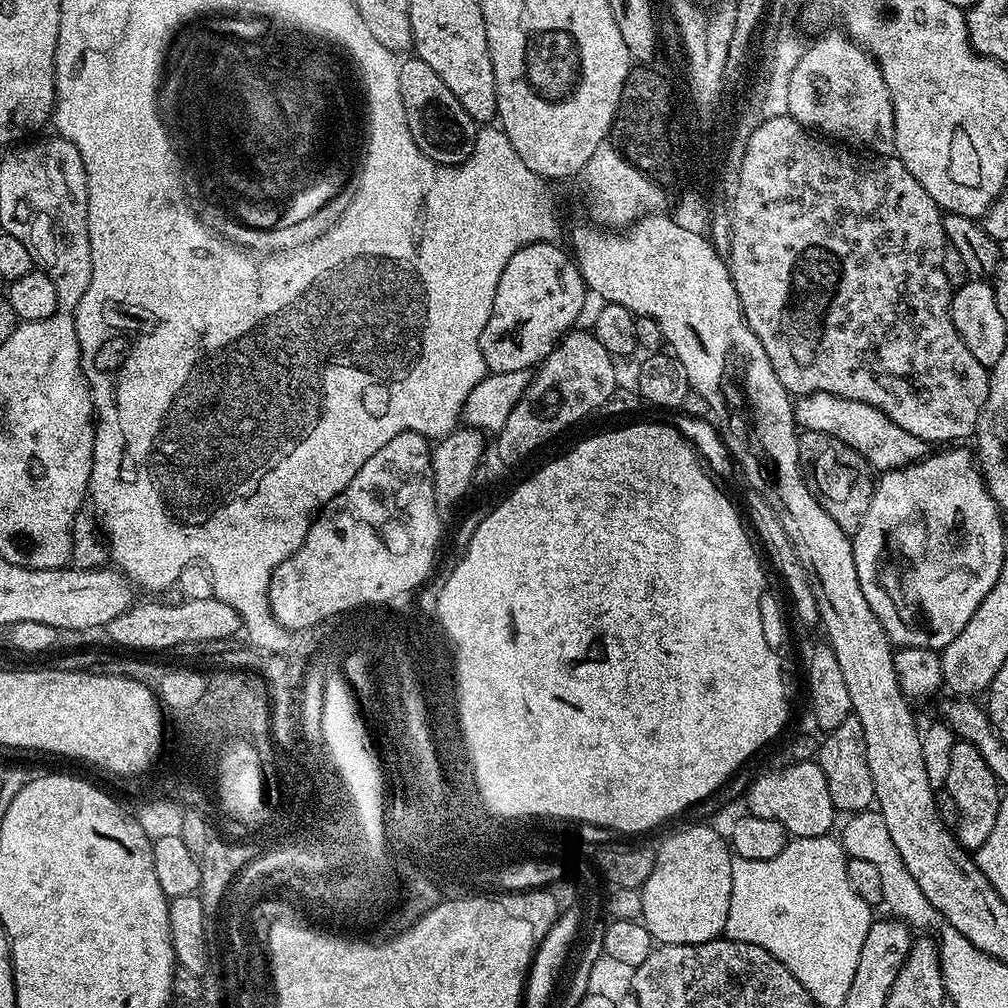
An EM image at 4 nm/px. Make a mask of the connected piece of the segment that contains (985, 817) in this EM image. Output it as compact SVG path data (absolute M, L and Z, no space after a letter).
M957 739L954 750L950 750L950 774L946 791L958 806L958 822L954 829L956 841L969 850L980 848L994 830L1002 788L994 778L990 766L986 766L986 758L978 754L978 750L969 740Z

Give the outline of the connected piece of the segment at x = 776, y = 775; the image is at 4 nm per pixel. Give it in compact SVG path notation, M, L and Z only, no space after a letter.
M807 760L789 768L767 771L760 777L757 775L747 789L747 811L751 815L782 822L792 838L826 836L833 831L832 823L838 819L838 813L830 802L830 786L826 786L826 774L822 774L819 763Z

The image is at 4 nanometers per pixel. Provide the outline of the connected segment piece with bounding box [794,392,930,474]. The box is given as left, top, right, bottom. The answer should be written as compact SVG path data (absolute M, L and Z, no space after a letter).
M815 392L809 396L801 396L795 401L794 411L796 414L797 425L805 432L821 432L830 438L838 438L846 446L854 449L863 460L868 462L869 468L877 473L883 474L892 468L905 468L907 464L915 464L918 460L923 460L929 455L929 445L910 430L902 430L898 422L894 422L882 410L870 406L866 402L858 402L854 398L842 398L838 394L826 394L825 392Z

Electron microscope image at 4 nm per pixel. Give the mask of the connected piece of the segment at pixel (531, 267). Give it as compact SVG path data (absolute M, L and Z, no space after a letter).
M556 242L528 244L506 262L506 270L498 278L490 318L480 335L482 358L489 373L535 369L579 318L586 285L575 259L558 245Z

